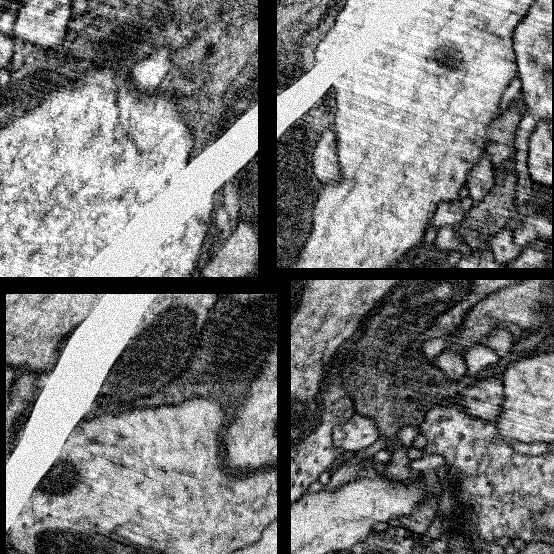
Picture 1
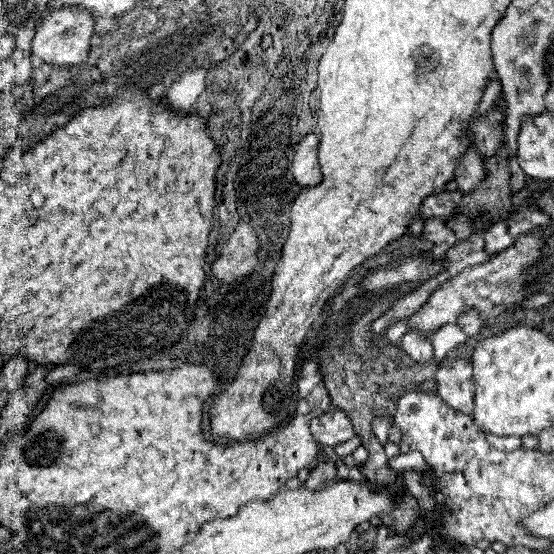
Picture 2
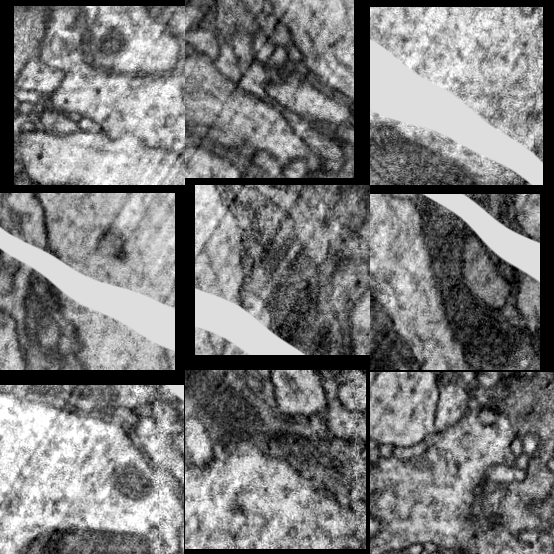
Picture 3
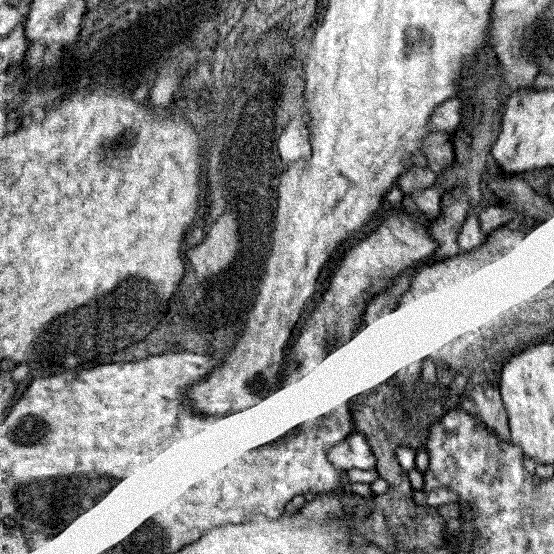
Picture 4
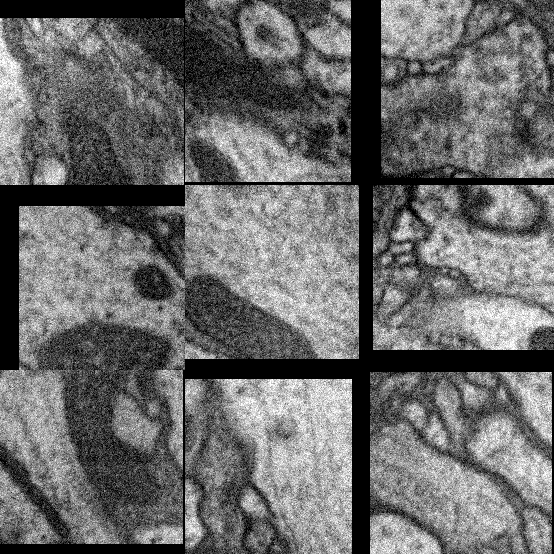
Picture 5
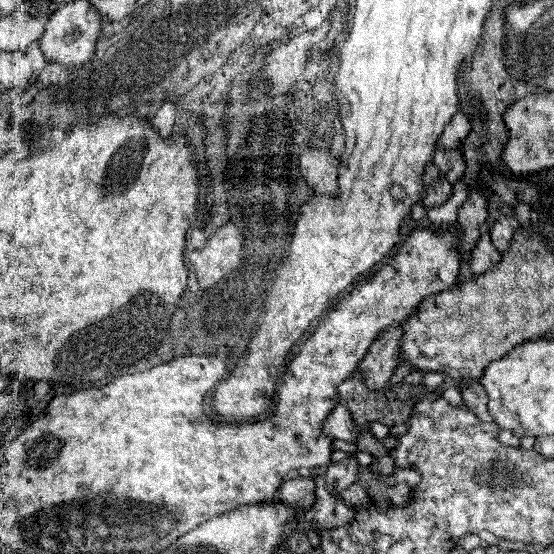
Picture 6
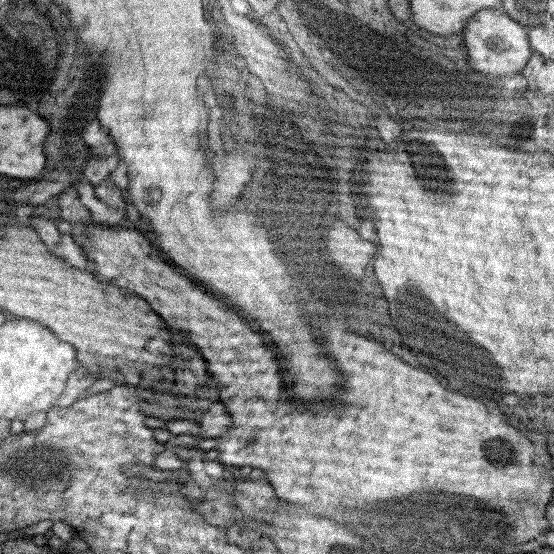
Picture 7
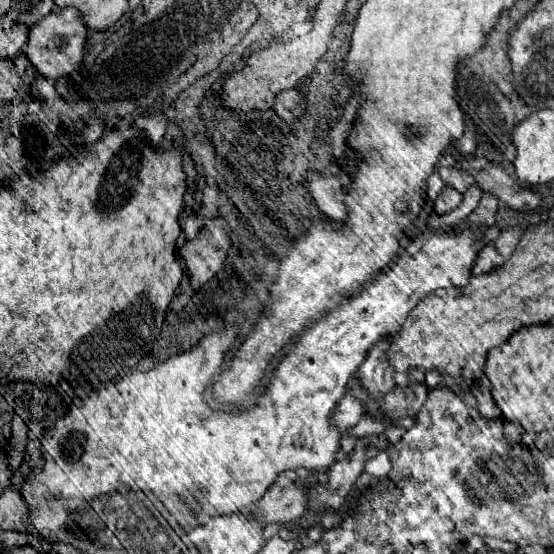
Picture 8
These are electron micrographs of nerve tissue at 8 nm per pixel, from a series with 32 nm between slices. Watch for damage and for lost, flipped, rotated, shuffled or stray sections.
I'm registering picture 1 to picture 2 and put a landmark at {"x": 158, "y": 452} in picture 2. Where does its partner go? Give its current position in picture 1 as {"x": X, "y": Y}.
{"x": 187, "y": 489}

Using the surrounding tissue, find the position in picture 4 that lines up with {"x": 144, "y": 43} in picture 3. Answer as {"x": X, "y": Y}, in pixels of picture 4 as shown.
{"x": 224, "y": 388}

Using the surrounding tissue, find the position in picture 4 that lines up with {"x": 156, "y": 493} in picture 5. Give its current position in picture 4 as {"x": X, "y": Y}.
{"x": 195, "y": 322}

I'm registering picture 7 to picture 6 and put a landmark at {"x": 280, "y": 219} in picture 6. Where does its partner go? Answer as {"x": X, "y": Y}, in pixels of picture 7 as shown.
{"x": 283, "y": 219}

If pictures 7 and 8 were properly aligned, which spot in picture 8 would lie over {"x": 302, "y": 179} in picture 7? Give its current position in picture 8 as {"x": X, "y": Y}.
{"x": 252, "y": 174}

